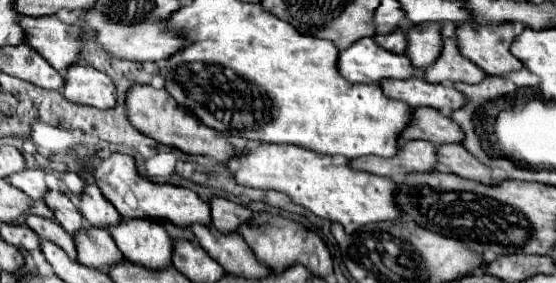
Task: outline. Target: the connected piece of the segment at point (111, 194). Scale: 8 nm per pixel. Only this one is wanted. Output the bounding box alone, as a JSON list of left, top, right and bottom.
[85,153,211,227]

